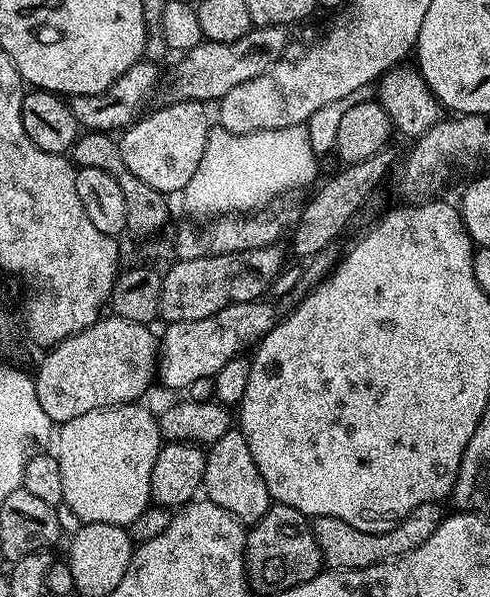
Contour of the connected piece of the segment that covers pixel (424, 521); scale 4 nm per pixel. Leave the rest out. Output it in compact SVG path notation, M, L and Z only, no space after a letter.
M435 502L418 504L414 512L410 512L399 522L389 525L382 532L366 532L346 524L346 520L338 520L338 516L315 516L311 519L312 536L320 549L323 561L329 571L361 570L378 562L386 562L426 544L430 536L442 521L441 507Z

